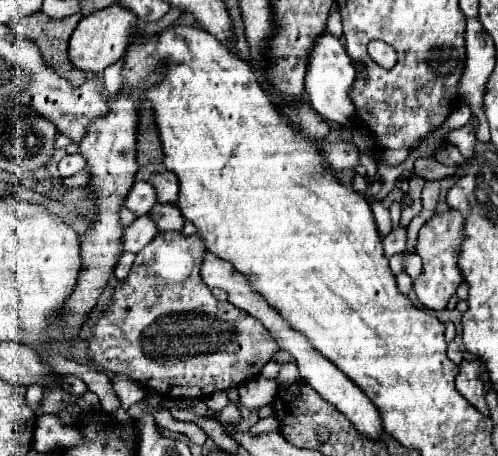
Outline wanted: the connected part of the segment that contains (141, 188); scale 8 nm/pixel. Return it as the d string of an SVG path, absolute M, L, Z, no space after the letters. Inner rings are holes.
M136 181L134 187L130 189L128 197L126 197L126 207L134 213L134 215L148 215L152 211L152 207L156 205L156 191L152 189L152 185L148 181Z

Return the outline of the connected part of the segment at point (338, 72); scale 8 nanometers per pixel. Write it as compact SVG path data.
M324 29L324 33L316 39L314 49L310 49L310 53L308 53L308 67L306 67L306 79L304 79L306 81L304 83L306 101L324 119L346 125L346 123L350 123L350 119L354 115L354 105L348 97L354 77L356 77L356 69L354 69L352 59L348 57L344 45L340 43L338 37L334 37L328 29Z

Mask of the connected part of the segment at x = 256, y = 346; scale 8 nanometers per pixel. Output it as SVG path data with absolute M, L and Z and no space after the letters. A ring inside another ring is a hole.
M158 233L158 237L136 255L128 281L118 283L112 305L108 305L106 313L94 327L90 357L98 369L106 369L108 373L124 373L142 387L170 399L206 399L214 391L238 387L244 381L260 375L262 367L278 351L278 343L272 341L272 335L258 319L240 311L228 301L214 299L210 287L204 285L200 277L204 253L206 245L198 235L186 237L182 233Z

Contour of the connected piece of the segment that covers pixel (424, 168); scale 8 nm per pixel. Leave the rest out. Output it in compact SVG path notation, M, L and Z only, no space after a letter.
M426 157L426 159L416 159L414 173L426 181L438 181L438 179L446 179L446 177L456 177L458 169L456 167L444 167L436 159Z

